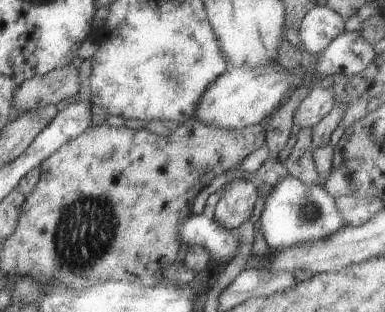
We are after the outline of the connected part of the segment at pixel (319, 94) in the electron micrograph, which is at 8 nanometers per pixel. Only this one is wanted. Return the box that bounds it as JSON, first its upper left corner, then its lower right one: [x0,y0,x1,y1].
[294,85,336,129]

